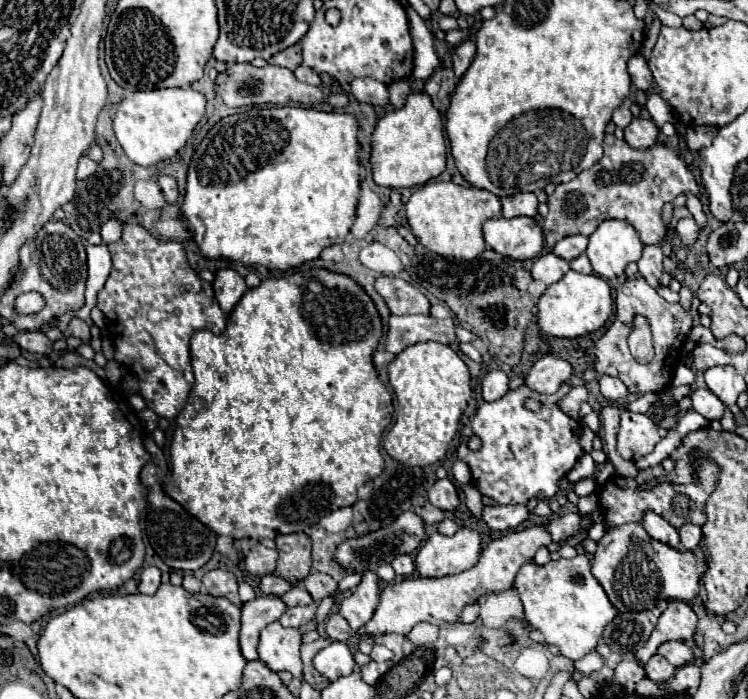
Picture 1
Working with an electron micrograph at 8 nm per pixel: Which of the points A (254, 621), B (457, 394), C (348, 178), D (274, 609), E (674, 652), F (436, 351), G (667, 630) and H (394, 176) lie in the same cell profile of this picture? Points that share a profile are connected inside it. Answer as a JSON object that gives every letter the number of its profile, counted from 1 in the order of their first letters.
{"A":1,"B":2,"C":3,"D":1,"E":4,"F":2,"G":5,"H":6}

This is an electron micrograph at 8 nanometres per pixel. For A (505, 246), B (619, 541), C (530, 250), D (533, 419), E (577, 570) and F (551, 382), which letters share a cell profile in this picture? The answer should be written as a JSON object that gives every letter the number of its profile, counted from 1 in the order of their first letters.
{"A":1,"B":2,"C":1,"D":3,"E":4,"F":5}

